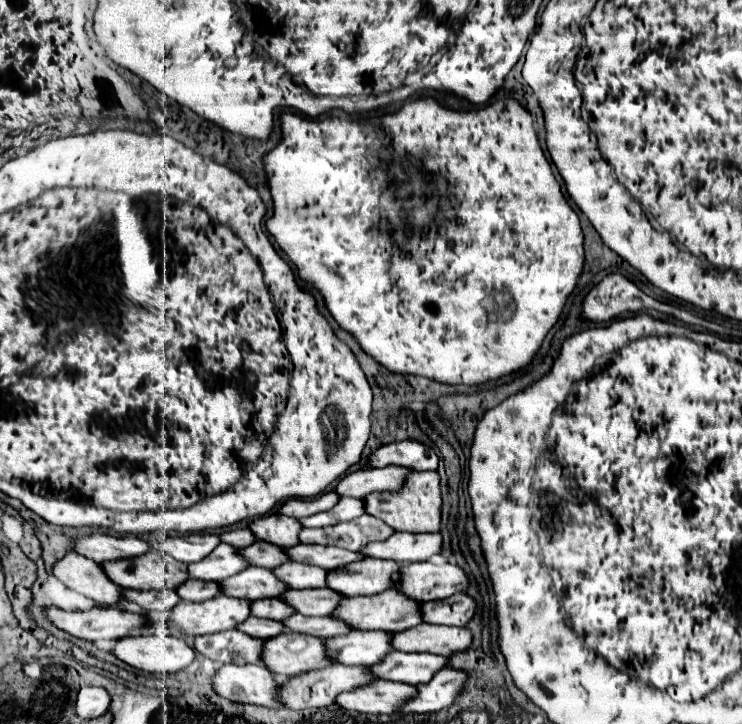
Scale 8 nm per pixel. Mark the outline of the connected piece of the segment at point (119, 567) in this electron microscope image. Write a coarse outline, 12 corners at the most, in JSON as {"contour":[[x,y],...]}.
{"contour":[[168,554],[108,560],[104,574],[120,588],[178,588],[186,564]]}

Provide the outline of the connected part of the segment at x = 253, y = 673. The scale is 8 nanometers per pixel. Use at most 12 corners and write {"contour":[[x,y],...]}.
{"contour":[[224,664],[212,678],[218,696],[280,708],[278,680],[262,664]]}

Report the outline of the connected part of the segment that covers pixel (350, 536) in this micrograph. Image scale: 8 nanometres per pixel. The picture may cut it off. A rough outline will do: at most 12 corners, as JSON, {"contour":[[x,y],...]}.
{"contour":[[368,514],[326,528],[302,528],[300,544],[360,550],[392,534]]}

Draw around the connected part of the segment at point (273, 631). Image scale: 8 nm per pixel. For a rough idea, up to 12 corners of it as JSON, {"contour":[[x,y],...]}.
{"contour":[[248,618],[236,626],[252,638],[280,634],[280,622]]}

